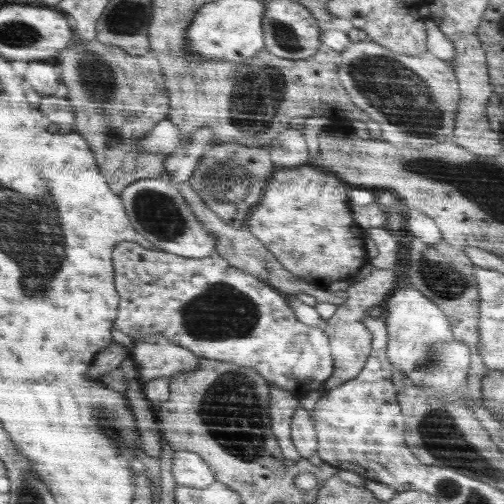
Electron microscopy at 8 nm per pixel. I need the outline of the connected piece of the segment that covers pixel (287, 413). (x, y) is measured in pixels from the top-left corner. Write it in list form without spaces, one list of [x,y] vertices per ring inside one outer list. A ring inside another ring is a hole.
[[[270,384],[269,415],[272,419],[273,434],[285,458],[297,462],[302,458],[292,440],[292,422],[295,410],[299,407],[299,398],[290,390],[284,390]]]

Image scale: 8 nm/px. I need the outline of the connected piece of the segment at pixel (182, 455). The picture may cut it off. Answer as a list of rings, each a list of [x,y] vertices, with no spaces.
[[[176,451],[174,476],[180,486],[208,488],[217,481],[216,471],[196,452]]]

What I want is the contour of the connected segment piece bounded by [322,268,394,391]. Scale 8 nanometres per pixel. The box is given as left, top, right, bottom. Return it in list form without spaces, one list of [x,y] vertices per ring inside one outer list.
[[[373,268],[371,273],[348,288],[346,303],[336,306],[336,313],[325,322],[322,330],[329,336],[332,343],[332,355],[336,369],[329,381],[322,386],[323,391],[344,385],[352,378],[358,377],[358,374],[364,369],[372,350],[373,332],[366,328],[365,322],[362,320],[366,318],[366,310],[380,304],[390,290],[394,290],[394,274],[386,274],[386,272],[382,272],[381,268]]]

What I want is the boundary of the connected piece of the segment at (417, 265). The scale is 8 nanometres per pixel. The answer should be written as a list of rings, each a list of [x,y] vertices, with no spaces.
[[[414,237],[410,250],[412,262],[408,264],[408,280],[416,290],[421,291],[426,298],[437,303],[437,307],[444,312],[446,318],[452,323],[453,334],[474,353],[472,369],[469,371],[467,383],[470,396],[478,401],[481,396],[481,382],[489,372],[482,357],[478,356],[478,338],[480,338],[480,291],[473,275],[476,268],[472,258],[464,250],[455,245],[448,244],[443,238],[434,246],[426,244],[421,238]]]

